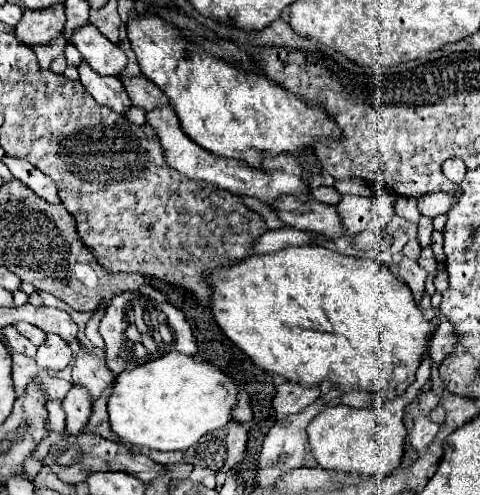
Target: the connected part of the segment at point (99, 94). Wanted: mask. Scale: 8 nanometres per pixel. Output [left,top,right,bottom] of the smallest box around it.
[78,61,132,115]

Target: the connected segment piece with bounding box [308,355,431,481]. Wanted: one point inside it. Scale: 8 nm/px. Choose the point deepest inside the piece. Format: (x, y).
(370, 442)

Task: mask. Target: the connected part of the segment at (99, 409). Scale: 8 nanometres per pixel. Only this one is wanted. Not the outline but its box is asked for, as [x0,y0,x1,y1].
[86,378,123,443]

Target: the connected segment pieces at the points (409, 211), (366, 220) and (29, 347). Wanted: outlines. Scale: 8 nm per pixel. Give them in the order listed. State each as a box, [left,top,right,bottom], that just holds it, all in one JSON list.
[[394,197,422,223],[338,195,372,235],[4,325,36,357]]

